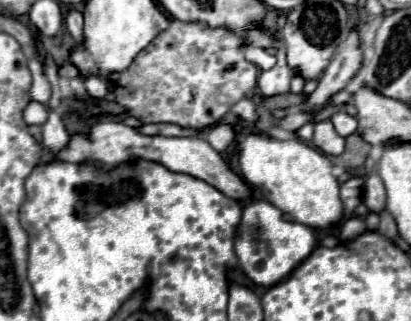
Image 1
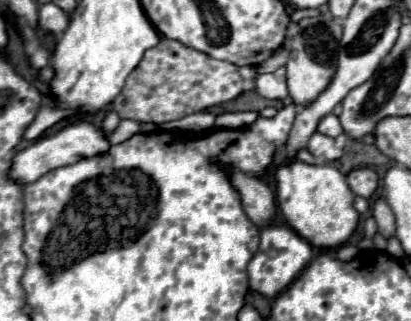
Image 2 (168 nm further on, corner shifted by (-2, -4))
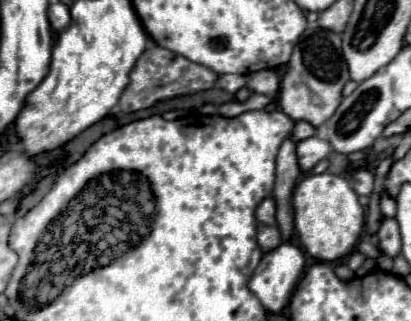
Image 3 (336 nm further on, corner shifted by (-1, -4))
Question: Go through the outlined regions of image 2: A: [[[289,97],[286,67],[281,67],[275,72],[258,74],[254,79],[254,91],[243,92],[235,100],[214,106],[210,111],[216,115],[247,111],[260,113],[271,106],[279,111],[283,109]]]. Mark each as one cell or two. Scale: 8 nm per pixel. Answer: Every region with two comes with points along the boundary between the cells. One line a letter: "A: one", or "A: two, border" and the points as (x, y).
A: two, border (254, 91), (263, 97), (281, 99), (285, 102)

